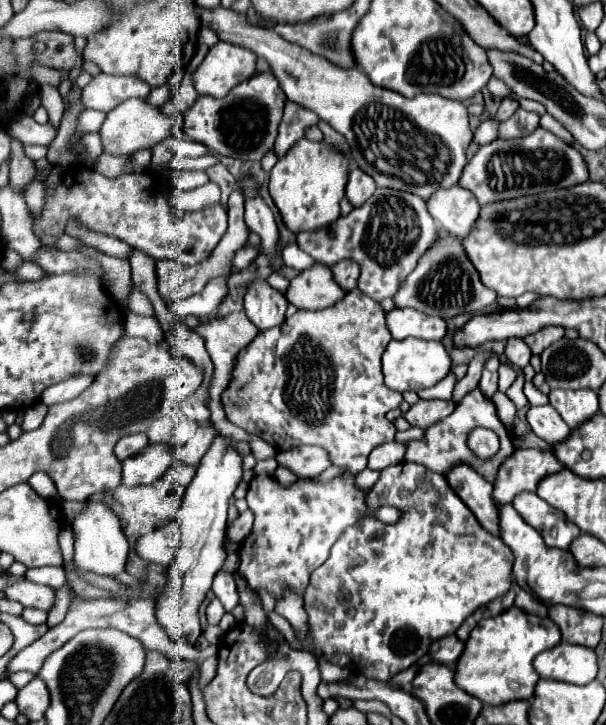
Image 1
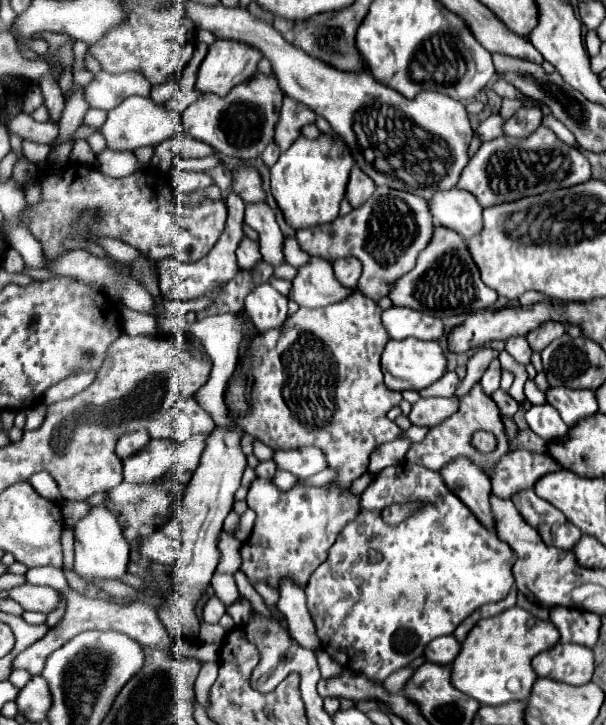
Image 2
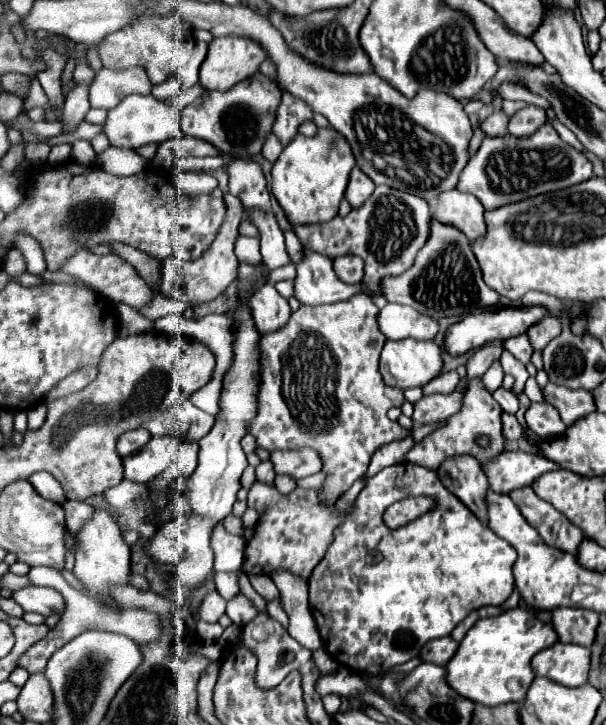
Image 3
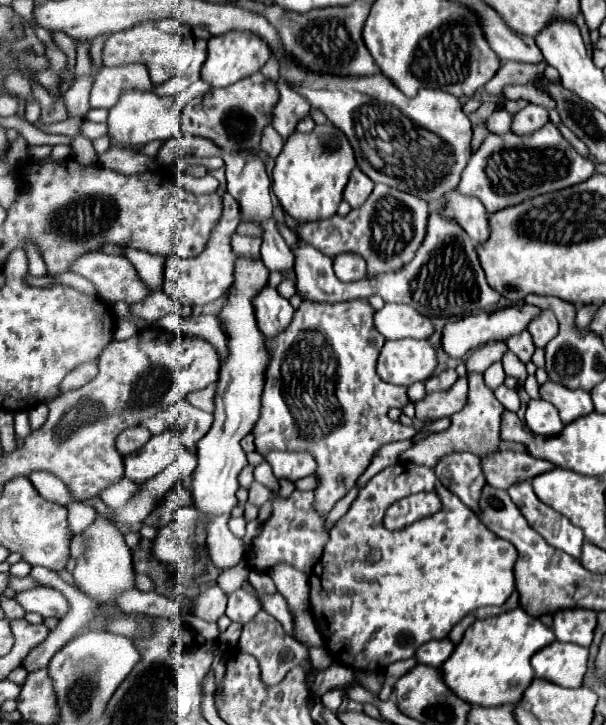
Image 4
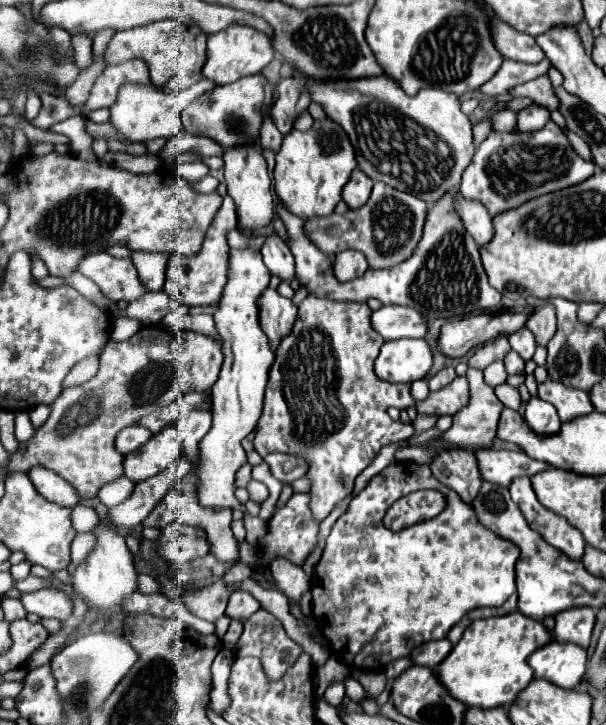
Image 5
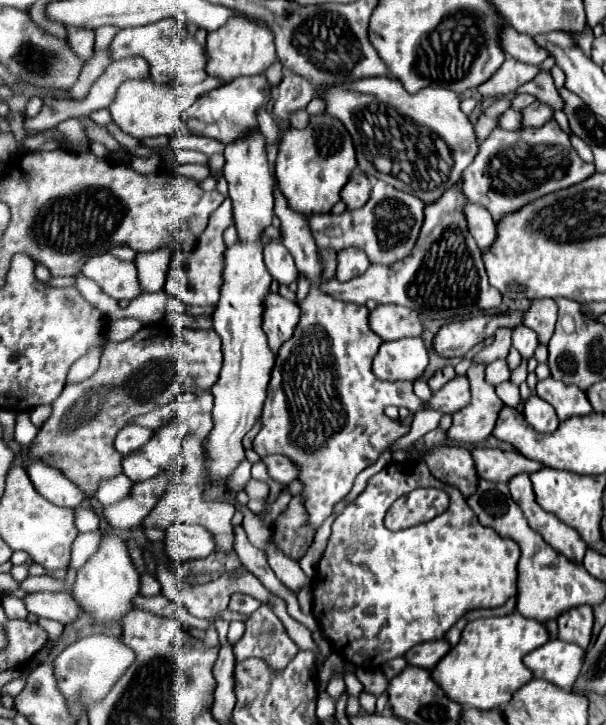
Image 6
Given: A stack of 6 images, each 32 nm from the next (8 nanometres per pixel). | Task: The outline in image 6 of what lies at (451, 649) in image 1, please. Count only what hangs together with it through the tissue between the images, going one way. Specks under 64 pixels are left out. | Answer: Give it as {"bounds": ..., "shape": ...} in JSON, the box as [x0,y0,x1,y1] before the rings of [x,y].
{"bounds":[404,640,450,668],"shape":[[[432,640],[428,644],[416,644],[416,648],[410,648],[404,658],[408,660],[408,664],[412,666],[420,666],[420,668],[434,668],[438,664],[438,660],[450,650],[450,644],[446,640]]]}

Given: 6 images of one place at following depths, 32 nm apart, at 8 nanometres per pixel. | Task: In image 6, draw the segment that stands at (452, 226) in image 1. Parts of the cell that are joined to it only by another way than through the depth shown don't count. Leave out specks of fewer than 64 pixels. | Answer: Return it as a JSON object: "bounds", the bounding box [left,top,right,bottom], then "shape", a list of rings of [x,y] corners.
{"bounds":[464,202,496,250],"shape":[[[468,202],[464,208],[464,214],[466,214],[468,228],[470,228],[470,234],[474,236],[476,244],[482,250],[488,250],[496,242],[496,224],[494,224],[492,216],[488,214],[488,210]]]}

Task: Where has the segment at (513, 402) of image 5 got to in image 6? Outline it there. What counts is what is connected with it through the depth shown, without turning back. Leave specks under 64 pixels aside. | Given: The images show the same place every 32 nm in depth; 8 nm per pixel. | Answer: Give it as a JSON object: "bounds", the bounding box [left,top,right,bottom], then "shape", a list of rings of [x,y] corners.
{"bounds":[496,380,520,406],"shape":[[[506,380],[504,384],[498,384],[496,386],[496,394],[502,398],[502,402],[506,406],[518,406],[520,404],[520,390],[510,380]]]}

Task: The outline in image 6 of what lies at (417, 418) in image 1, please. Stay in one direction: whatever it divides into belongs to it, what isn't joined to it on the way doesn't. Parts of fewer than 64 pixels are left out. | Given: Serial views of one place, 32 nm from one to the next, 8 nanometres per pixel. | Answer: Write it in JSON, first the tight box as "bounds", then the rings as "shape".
{"bounds":[428,376,472,414],"shape":[[[456,376],[448,384],[444,384],[444,388],[434,392],[434,396],[428,404],[432,406],[432,410],[440,410],[444,414],[454,414],[456,410],[466,406],[470,402],[470,398],[472,398],[472,392],[470,392],[468,378]]]}

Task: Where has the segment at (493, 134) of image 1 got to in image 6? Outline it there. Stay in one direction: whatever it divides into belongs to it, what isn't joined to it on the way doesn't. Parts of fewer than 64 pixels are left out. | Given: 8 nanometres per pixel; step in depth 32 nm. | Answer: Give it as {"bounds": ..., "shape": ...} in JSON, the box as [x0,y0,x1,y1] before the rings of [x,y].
{"bounds":[500,108,522,130],"shape":[[[508,108],[502,116],[500,116],[500,128],[504,130],[518,130],[522,126],[522,112],[514,110],[514,108]]]}

